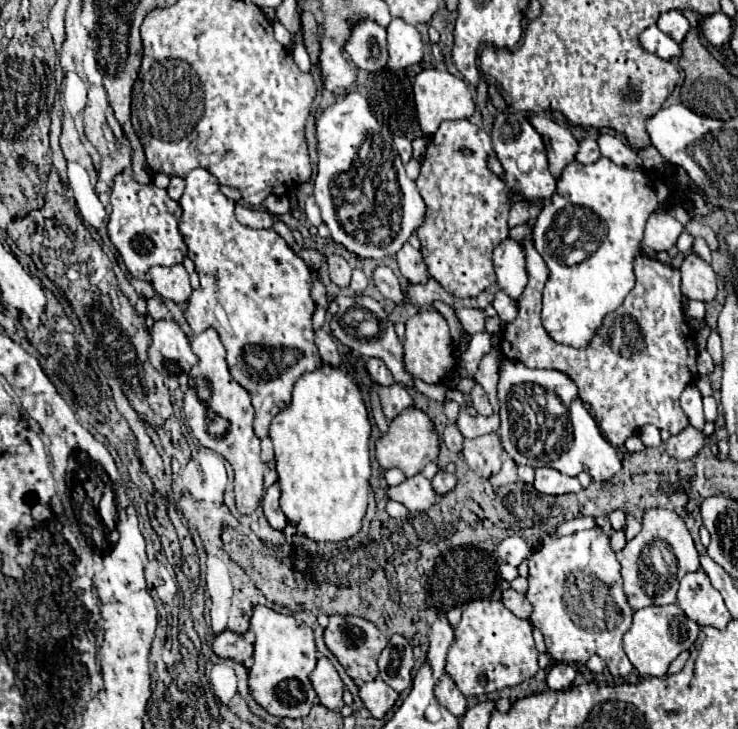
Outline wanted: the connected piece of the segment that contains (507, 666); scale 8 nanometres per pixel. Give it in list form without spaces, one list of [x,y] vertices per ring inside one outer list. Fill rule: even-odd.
[[[473,600],[463,608],[461,622],[455,626],[455,640],[447,652],[447,674],[465,696],[483,696],[503,688],[513,688],[539,672],[533,626],[517,618],[503,602]]]

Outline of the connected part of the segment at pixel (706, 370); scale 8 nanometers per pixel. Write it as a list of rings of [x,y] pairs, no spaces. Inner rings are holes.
[[[704,350],[698,353],[697,371],[699,375],[709,375],[715,369],[715,364],[710,354]]]

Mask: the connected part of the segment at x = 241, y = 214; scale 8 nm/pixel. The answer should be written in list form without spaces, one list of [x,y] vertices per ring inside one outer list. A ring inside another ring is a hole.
[[[237,206],[235,208],[235,216],[241,224],[245,226],[251,226],[251,228],[273,228],[273,216],[267,214],[265,210],[253,210],[253,208],[247,208],[247,206]]]

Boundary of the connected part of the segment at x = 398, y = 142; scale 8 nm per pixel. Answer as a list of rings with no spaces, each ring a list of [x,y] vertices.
[[[395,138],[393,144],[395,144],[401,160],[407,164],[411,160],[411,140],[409,138]]]

